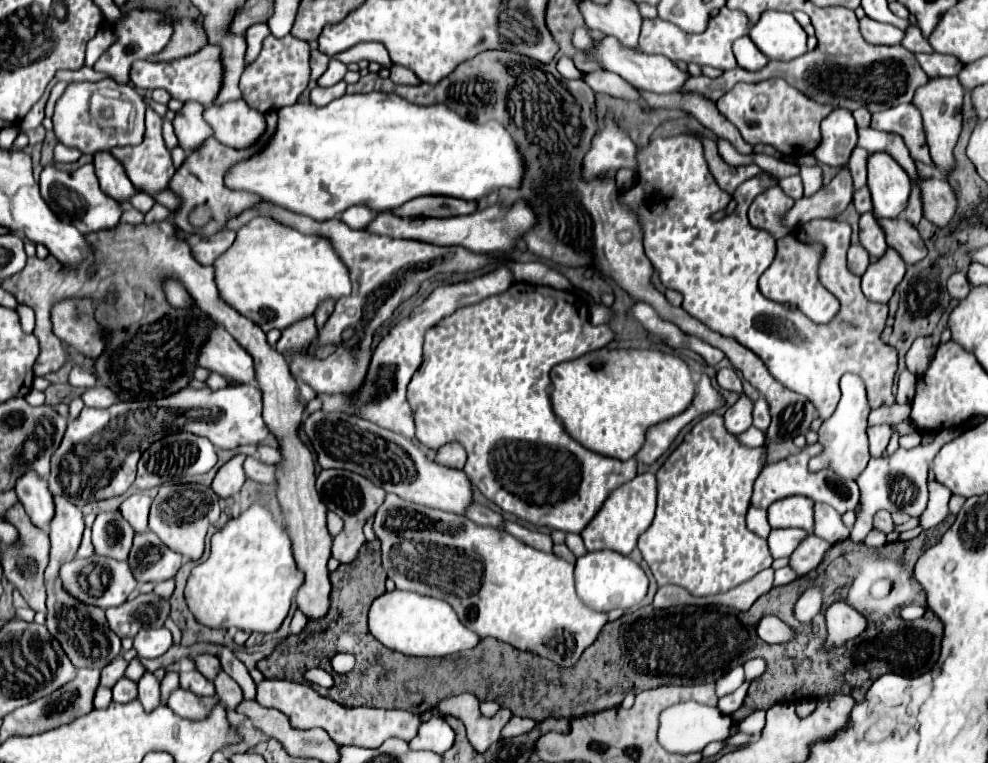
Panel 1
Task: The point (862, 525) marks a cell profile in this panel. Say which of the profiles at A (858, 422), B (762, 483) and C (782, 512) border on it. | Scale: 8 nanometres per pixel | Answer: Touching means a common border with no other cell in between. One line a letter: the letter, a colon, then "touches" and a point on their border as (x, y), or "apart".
A: touches (864, 469)
B: touches (858, 492)
C: apart

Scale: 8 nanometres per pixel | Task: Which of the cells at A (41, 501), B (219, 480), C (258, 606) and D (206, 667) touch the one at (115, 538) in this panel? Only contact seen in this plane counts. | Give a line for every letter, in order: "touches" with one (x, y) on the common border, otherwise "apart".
A: apart
B: apart
C: apart
D: apart

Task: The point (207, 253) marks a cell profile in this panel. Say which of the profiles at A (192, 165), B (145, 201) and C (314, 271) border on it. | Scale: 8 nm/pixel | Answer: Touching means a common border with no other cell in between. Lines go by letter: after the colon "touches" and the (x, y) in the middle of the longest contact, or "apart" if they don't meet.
A: touches (209, 236)
B: apart
C: touches (226, 249)

